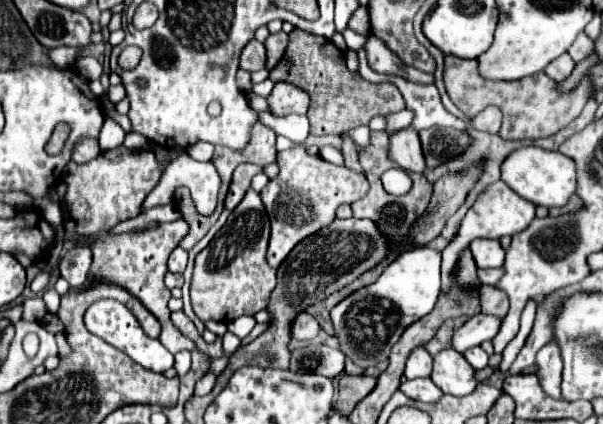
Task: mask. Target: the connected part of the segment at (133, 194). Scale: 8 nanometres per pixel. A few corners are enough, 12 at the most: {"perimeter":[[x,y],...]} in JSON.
{"perimeter":[[124,146],[70,160],[64,228],[94,234],[138,216],[162,172]]}

